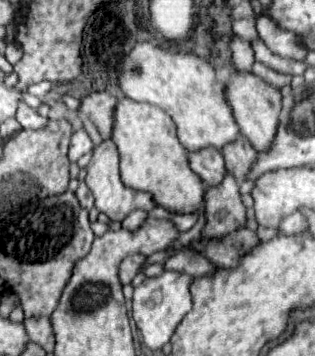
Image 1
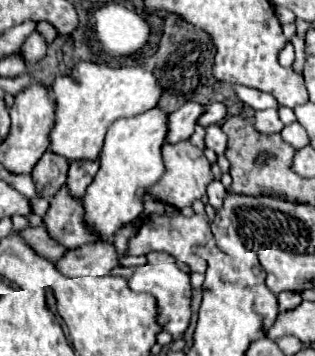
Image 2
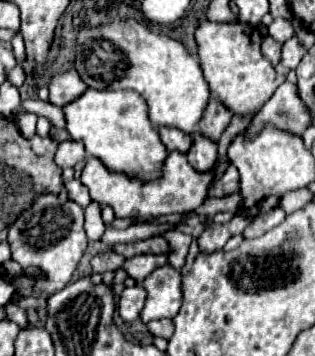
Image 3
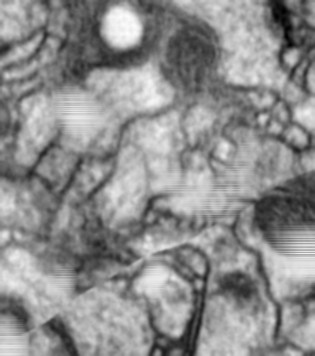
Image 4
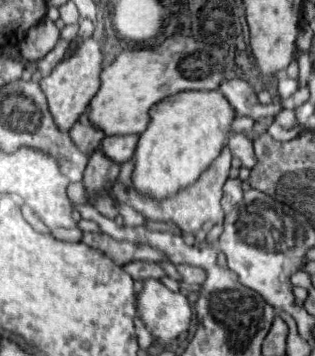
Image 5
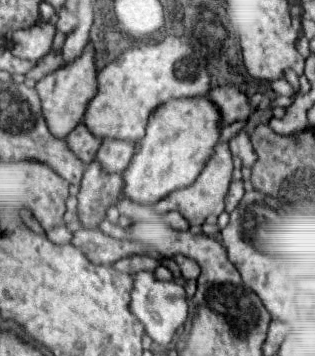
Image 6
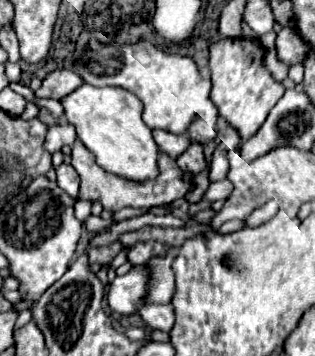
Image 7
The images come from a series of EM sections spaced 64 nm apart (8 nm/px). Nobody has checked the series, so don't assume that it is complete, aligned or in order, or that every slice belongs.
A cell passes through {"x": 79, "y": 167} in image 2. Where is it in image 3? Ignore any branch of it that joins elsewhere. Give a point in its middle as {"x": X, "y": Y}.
{"x": 175, "y": 140}

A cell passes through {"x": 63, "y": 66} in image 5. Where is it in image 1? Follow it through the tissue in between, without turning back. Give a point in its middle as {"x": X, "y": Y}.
{"x": 255, "y": 106}

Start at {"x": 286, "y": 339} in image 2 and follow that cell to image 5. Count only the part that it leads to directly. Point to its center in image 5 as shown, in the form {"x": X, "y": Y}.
{"x": 297, "y": 350}

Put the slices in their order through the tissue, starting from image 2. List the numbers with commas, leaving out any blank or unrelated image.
2, 4, 1, 6, 5, 7, 3

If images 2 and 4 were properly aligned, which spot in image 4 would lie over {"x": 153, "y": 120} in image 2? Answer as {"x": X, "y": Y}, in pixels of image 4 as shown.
{"x": 161, "y": 127}

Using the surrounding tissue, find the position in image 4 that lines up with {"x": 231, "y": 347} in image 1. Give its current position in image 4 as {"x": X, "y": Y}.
{"x": 95, "y": 336}

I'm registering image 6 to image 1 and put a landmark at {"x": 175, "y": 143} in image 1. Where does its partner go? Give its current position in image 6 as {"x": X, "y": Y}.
{"x": 142, "y": 139}

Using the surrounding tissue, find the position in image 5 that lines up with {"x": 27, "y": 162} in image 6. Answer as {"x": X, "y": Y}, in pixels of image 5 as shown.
{"x": 24, "y": 159}

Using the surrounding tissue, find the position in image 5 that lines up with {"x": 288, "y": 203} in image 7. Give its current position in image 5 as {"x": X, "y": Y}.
{"x": 33, "y": 194}

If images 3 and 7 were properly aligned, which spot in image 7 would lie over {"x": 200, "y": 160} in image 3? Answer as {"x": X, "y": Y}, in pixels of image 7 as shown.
{"x": 186, "y": 157}

